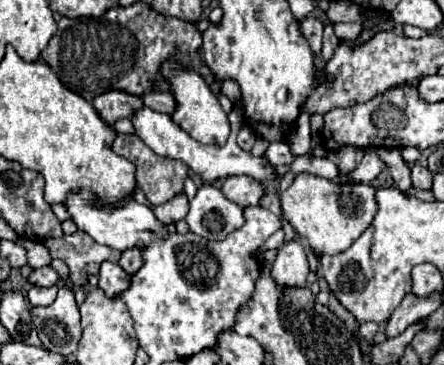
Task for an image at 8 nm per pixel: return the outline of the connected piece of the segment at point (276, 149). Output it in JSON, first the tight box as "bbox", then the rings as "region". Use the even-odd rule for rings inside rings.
{"bbox":[265,141,295,165],"region":[[[283,141],[271,143],[269,149],[267,149],[267,153],[265,153],[265,157],[267,157],[273,165],[289,165],[289,163],[293,163],[293,159],[295,159],[295,155],[291,153],[289,145],[283,143]]]}

